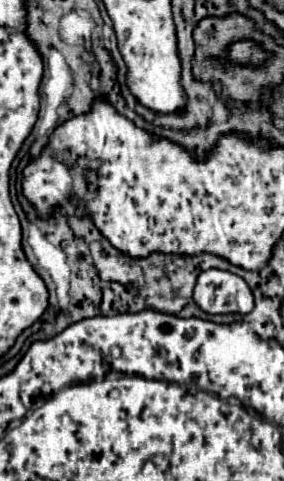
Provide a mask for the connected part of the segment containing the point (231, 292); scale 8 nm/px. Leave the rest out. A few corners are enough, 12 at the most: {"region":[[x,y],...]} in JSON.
{"region":[[221,269],[197,277],[193,299],[211,315],[245,315],[254,297]]}

